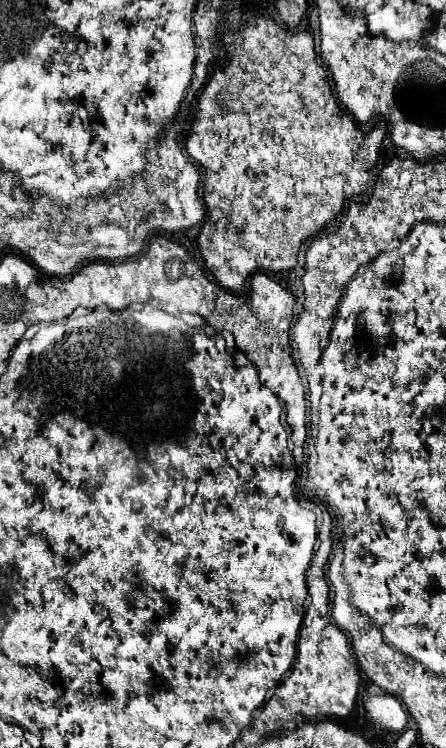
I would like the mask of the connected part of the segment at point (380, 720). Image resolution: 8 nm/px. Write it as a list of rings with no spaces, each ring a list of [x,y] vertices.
[[[380,694],[374,698],[368,698],[366,702],[366,710],[372,716],[372,720],[376,722],[376,726],[380,726],[382,730],[392,730],[392,732],[402,732],[402,728],[406,726],[406,714],[402,704],[390,696],[390,694]]]

